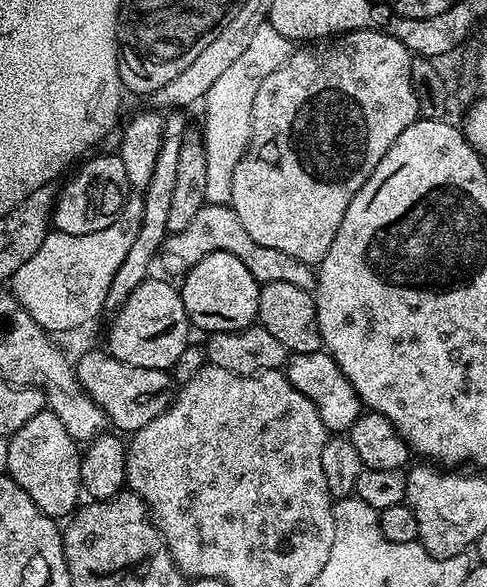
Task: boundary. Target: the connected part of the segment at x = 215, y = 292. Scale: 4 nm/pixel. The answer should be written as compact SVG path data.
M210 252L198 264L187 267L184 283L179 283L180 299L188 313L189 323L203 332L245 330L258 318L261 283L250 276L250 268L230 252Z

